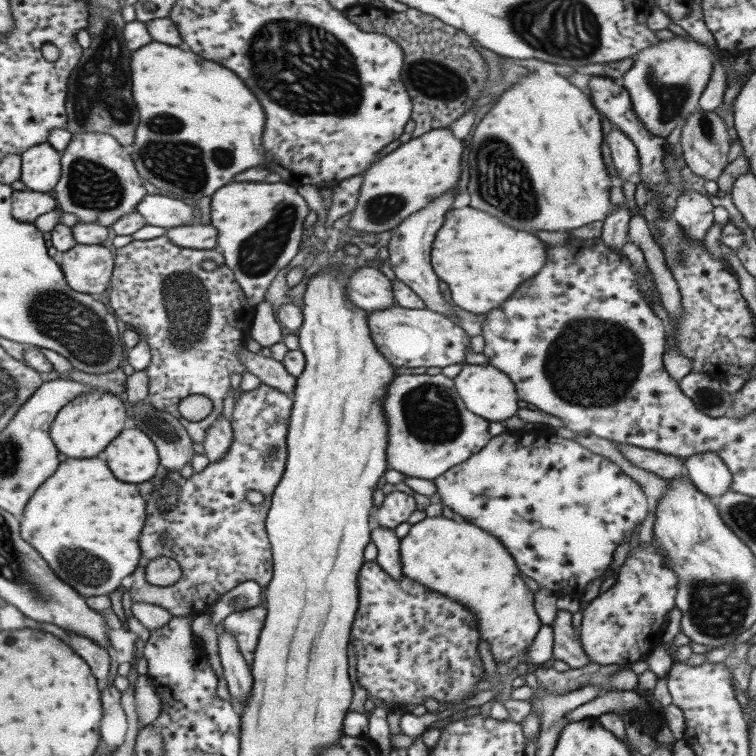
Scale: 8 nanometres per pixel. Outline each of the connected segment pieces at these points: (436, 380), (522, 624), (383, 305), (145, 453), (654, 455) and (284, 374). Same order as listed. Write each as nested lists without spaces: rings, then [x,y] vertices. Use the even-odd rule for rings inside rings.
[[[442,373],[436,375],[396,374],[392,384],[388,386],[388,394],[384,401],[383,408],[388,420],[388,448],[386,448],[388,466],[406,476],[434,480],[446,470],[458,466],[482,450],[493,437],[488,433],[490,421],[465,408],[465,403],[455,388],[453,378],[448,378]]]
[[[440,515],[411,525],[400,543],[402,575],[464,603],[476,615],[480,641],[488,642],[496,666],[516,656],[526,662],[524,653],[542,621],[534,607],[534,591],[520,577],[521,570],[500,539],[470,521]]]
[[[361,266],[347,283],[349,300],[370,313],[396,306],[393,282],[375,267]]]
[[[133,427],[124,429],[104,450],[110,470],[122,482],[141,484],[150,480],[158,470],[156,445],[144,431]]]
[[[616,443],[618,451],[634,465],[656,473],[656,475],[665,478],[680,478],[686,476],[682,457],[676,457],[664,454],[657,450],[640,448],[626,443]]]
[[[246,348],[239,351],[238,359],[244,363],[248,372],[258,376],[262,383],[288,396],[295,392],[297,378],[284,368],[282,361],[261,354],[253,354]]]

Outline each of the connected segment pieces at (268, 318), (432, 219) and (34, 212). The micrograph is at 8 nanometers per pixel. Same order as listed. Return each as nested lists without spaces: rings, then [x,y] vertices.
[[[264,300],[257,305],[254,321],[250,326],[249,338],[252,338],[263,348],[271,348],[282,341],[281,324],[277,321],[277,314],[271,302]]]
[[[457,186],[450,188],[448,192],[442,194],[442,198],[436,198],[434,202],[430,202],[426,208],[422,208],[418,212],[414,212],[412,216],[408,216],[398,226],[392,230],[392,236],[387,244],[389,257],[388,261],[390,269],[404,285],[407,285],[420,299],[425,303],[427,310],[432,310],[441,316],[452,319],[456,317],[453,310],[453,304],[443,296],[439,288],[439,278],[432,270],[431,265],[431,248],[434,242],[435,234],[440,230],[444,222],[444,214],[452,208],[452,203],[458,194]]]
[[[25,188],[11,194],[11,213],[20,222],[34,223],[38,216],[57,207],[56,199],[47,192]]]

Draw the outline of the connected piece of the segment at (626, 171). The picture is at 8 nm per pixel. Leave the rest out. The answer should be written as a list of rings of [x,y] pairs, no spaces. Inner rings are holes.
[[[615,125],[610,134],[603,136],[611,150],[612,165],[622,180],[630,180],[640,172],[640,155],[632,139]]]

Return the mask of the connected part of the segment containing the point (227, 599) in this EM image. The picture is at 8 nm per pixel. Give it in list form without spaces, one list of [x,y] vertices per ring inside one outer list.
[[[246,580],[222,595],[210,607],[210,620],[215,626],[232,612],[246,610],[262,602],[262,587],[255,580]]]

